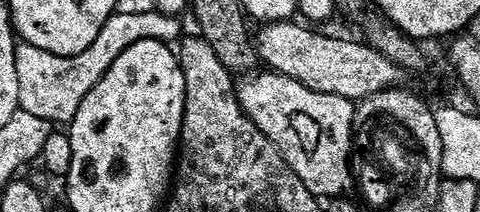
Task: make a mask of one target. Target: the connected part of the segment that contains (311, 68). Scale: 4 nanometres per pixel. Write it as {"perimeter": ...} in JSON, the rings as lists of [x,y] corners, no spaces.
{"perimeter":[[[297,20],[271,22],[262,25],[260,27],[261,31],[256,31],[257,57],[264,65],[265,62],[269,65],[266,67],[272,73],[280,74],[282,78],[295,80],[320,94],[343,96],[348,102],[354,104],[360,103],[362,100],[375,96],[384,90],[396,90],[404,83],[401,81],[407,78],[406,71],[398,68],[391,60],[387,60],[387,56],[375,52],[375,48],[371,48],[364,41],[352,42],[349,38],[332,38],[329,34],[320,34],[317,31],[320,29],[310,28],[308,25],[305,25],[306,27],[300,26],[300,24],[305,25]]]}

